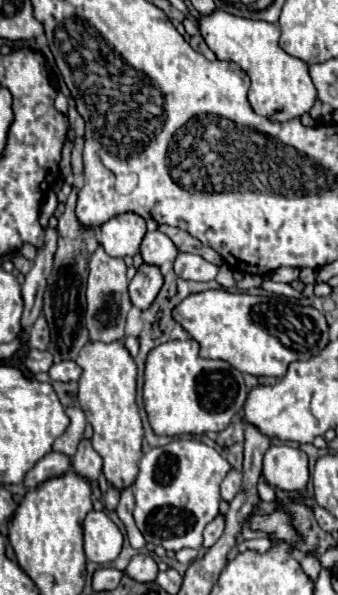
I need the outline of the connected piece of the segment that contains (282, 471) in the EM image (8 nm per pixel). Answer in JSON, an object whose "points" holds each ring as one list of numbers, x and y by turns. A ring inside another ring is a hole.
{"points":[[270,446,264,454,262,476,282,490,300,490,308,482,308,456,292,446]]}

